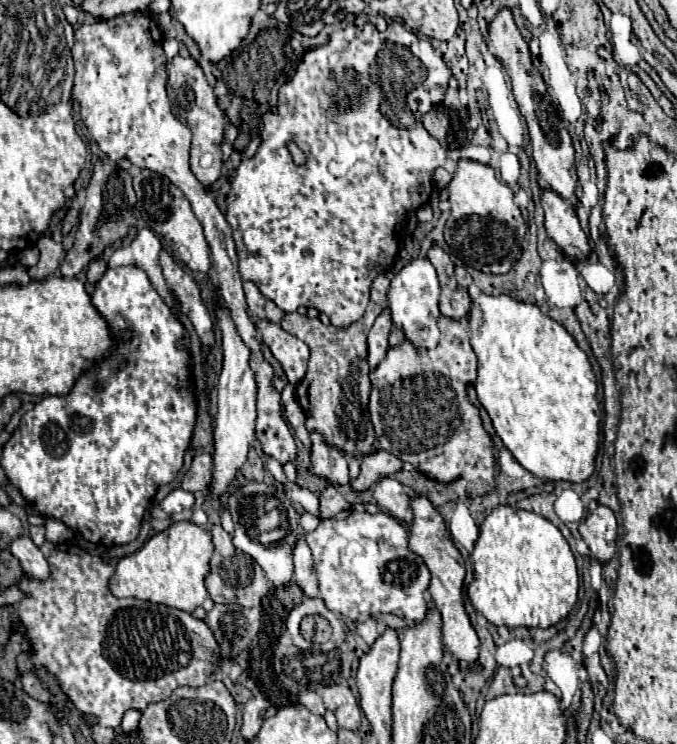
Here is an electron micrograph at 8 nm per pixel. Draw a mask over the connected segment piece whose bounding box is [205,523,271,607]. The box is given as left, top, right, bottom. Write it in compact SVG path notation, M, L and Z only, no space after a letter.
M219 523L211 527L211 535L215 543L215 553L211 557L211 573L205 579L209 597L219 605L239 603L243 607L257 607L265 593L271 589L271 581L267 579L265 571L247 553L241 553L239 549L235 549L235 553L231 555L231 535Z

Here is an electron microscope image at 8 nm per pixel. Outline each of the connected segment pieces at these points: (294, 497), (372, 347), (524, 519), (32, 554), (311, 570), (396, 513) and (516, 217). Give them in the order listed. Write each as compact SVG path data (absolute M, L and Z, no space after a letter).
M289 482L285 485L285 493L289 499L303 507L305 511L311 511L319 515L319 499L315 493L302 489L296 482Z
M385 309L385 311L381 313L381 317L377 317L375 325L371 327L369 339L367 339L367 345L369 345L369 347L367 347L367 349L369 349L367 363L369 363L371 371L375 371L377 365L385 359L389 331L391 331L391 325L389 325L389 309Z
M509 505L495 507L479 525L479 539L471 553L473 581L467 585L467 597L477 613L493 625L505 627L541 627L547 629L569 615L577 601L579 575L575 557L561 531L541 515Z
M27 535L17 537L17 539L11 543L9 549L11 549L11 553L19 559L25 575L31 575L31 577L37 577L37 579L49 577L47 559L43 557L43 553L39 551L39 547L37 547Z
M297 533L295 549L293 549L293 561L295 561L295 573L293 581L303 589L307 597L317 597L319 595L319 585L317 585L317 575L315 575L315 561L311 555L311 549L305 541L305 533Z
M383 477L373 485L373 499L375 503L387 511L391 517L411 523L413 521L413 513L409 509L409 495L405 493L403 485L399 485L399 481L391 479L391 477Z
M459 159L451 183L447 185L451 215L445 223L445 243L467 267L483 273L503 275L515 263L521 243L527 235L527 225L519 207L513 203L513 191L495 179L495 171L489 165Z

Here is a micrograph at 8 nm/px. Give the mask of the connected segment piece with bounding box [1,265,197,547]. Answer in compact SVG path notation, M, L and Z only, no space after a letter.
M135 265L107 269L105 275L97 281L97 285L91 293L91 303L99 311L99 315L105 319L105 323L107 323L113 339L115 339L115 347L111 349L111 353L107 357L97 359L91 369L83 371L81 377L75 381L75 385L71 387L71 391L67 395L49 395L41 403L37 403L31 411L27 411L23 415L21 425L15 429L11 439L5 443L1 467L5 469L7 479L23 493L27 503L31 503L43 517L53 517L53 519L63 521L67 527L71 527L73 531L77 531L79 535L83 535L83 539L87 539L91 543L113 547L113 545L131 543L139 535L143 513L145 513L149 501L153 499L157 487L163 485L163 483L171 483L175 479L175 475L179 473L179 469L183 467L183 457L185 457L185 451L189 449L193 427L195 427L197 399L195 399L195 385L193 385L191 365L189 365L191 357L193 357L191 349L183 349L183 347L177 345L179 339L189 337L189 333L181 325L181 321L173 315L171 307L163 301L163 297L153 289L153 285L147 279L143 269L139 269Z

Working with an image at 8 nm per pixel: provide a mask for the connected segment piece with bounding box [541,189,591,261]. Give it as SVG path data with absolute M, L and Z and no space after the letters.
M543 189L541 207L545 211L547 233L559 245L559 249L571 261L579 261L587 257L591 251L589 241L587 241L587 235L581 231L581 225L571 201L563 199L553 189Z

